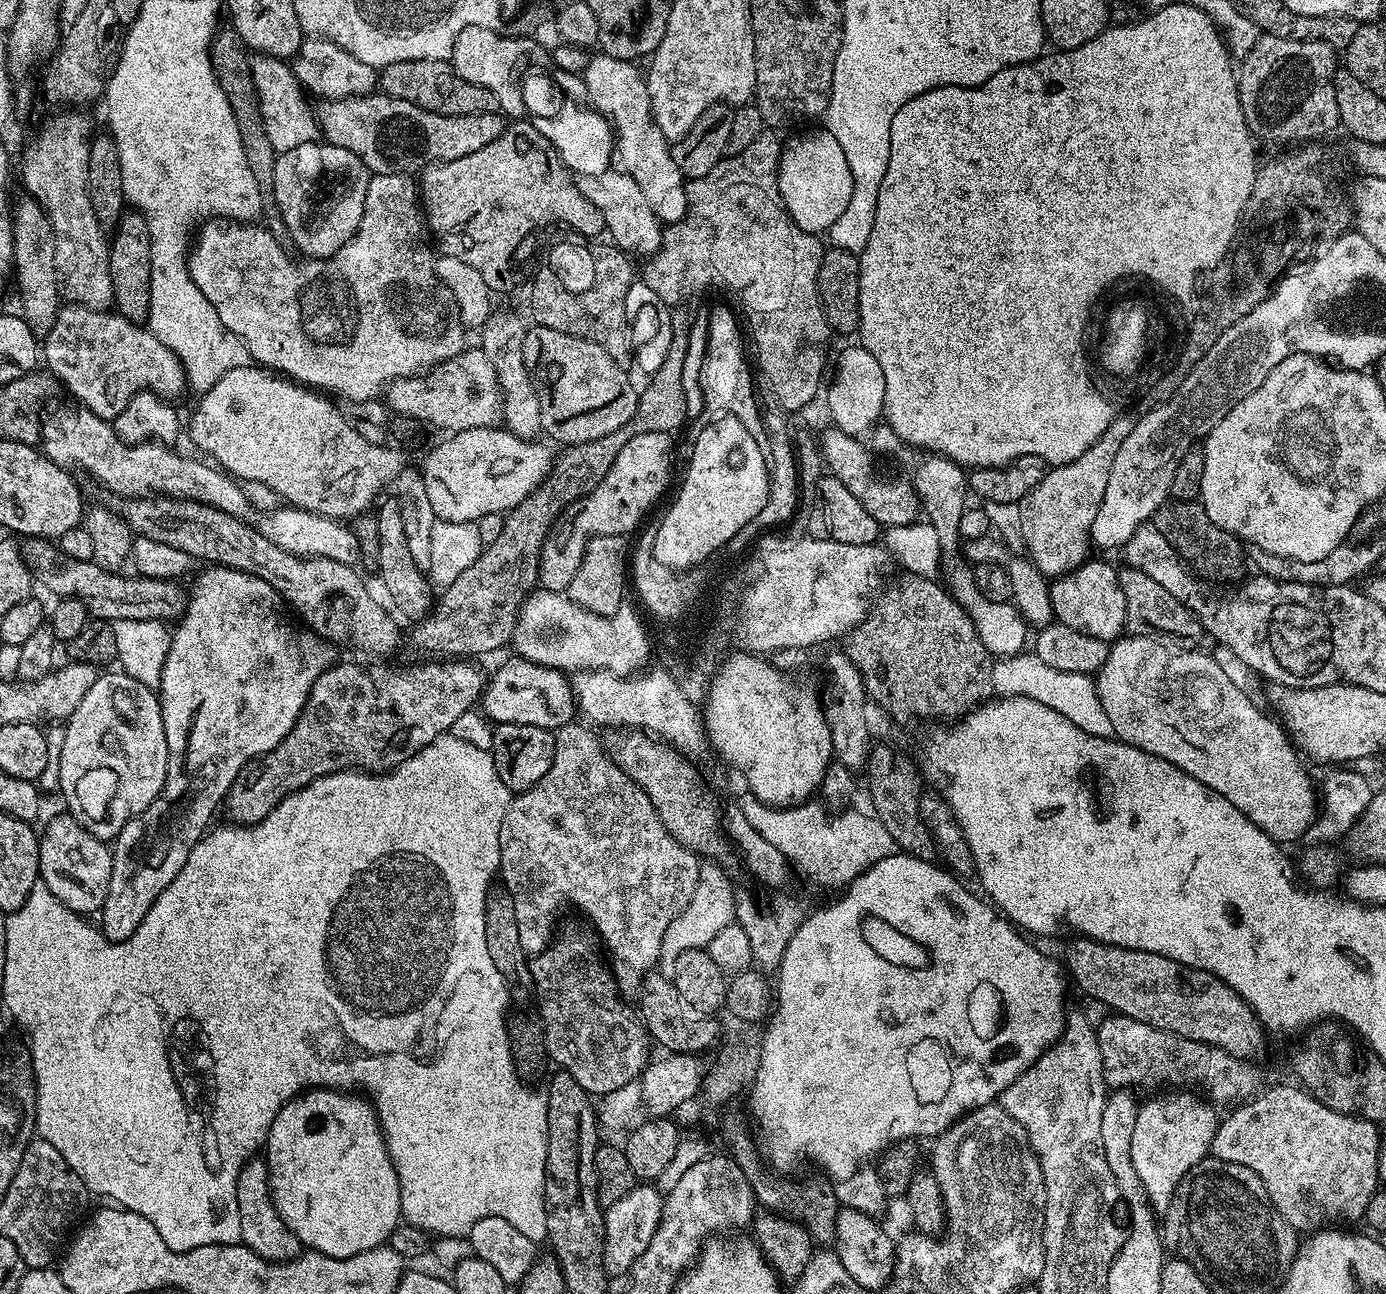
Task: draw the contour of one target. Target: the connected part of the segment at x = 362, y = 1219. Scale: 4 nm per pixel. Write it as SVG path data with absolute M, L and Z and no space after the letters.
M313 1088L297 1094L290 1103L282 1106L278 1118L274 1118L266 1141L268 1173L272 1183L272 1197L278 1214L286 1222L286 1226L290 1226L290 1230L298 1237L305 1249L321 1252L334 1258L350 1258L354 1254L362 1254L362 1250L374 1250L387 1245L392 1239L392 1232L402 1222L398 1174L394 1170L394 1162L388 1153L388 1147L384 1141L384 1131L380 1128L380 1119L376 1116L376 1109L372 1107L371 1099L365 1098L363 1095L360 1095L361 1097L351 1095L354 1095L351 1091L334 1088Z

